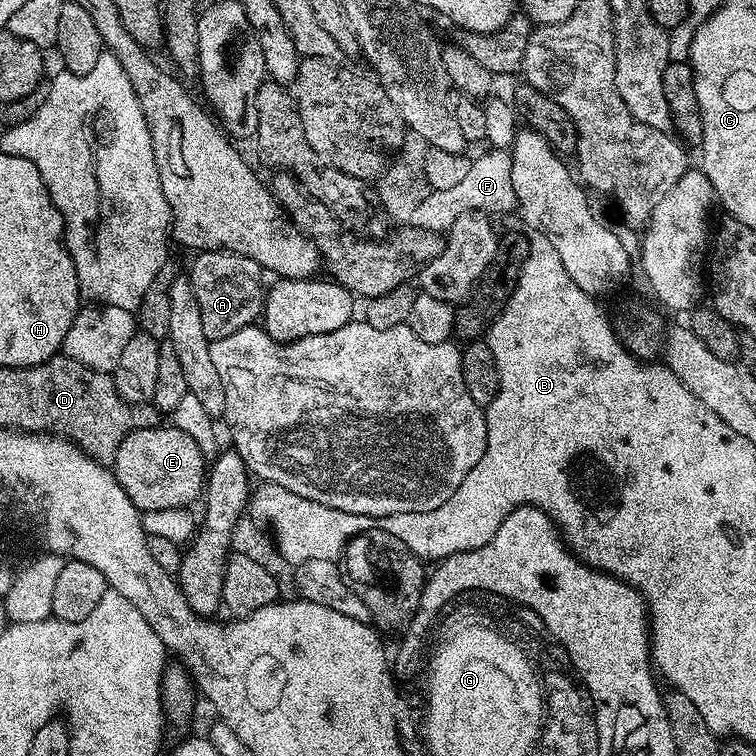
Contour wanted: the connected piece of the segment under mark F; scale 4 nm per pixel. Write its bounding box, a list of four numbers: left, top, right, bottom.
[407,151,516,233]

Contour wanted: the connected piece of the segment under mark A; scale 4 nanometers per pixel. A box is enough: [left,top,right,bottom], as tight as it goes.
[188,251,266,342]

